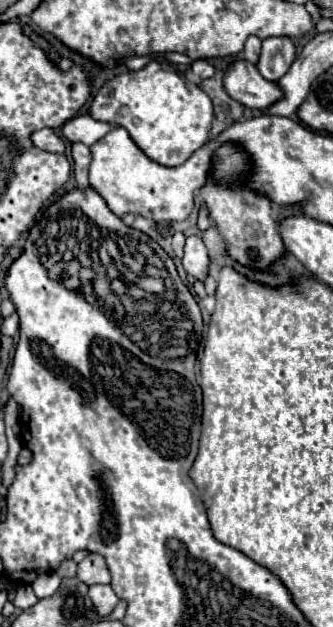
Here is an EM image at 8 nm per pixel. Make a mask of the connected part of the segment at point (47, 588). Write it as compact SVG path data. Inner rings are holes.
M43 573L43 575L39 575L39 577L31 583L31 587L33 587L33 593L35 593L39 599L43 599L43 597L51 597L51 595L59 589L61 581L63 581L63 579L61 579L57 573Z

